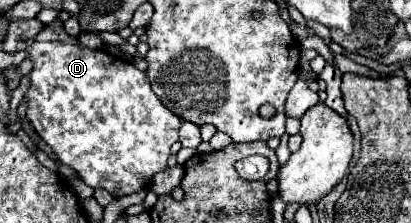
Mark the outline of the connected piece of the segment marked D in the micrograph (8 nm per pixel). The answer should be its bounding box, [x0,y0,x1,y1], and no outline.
[24,41,182,197]

